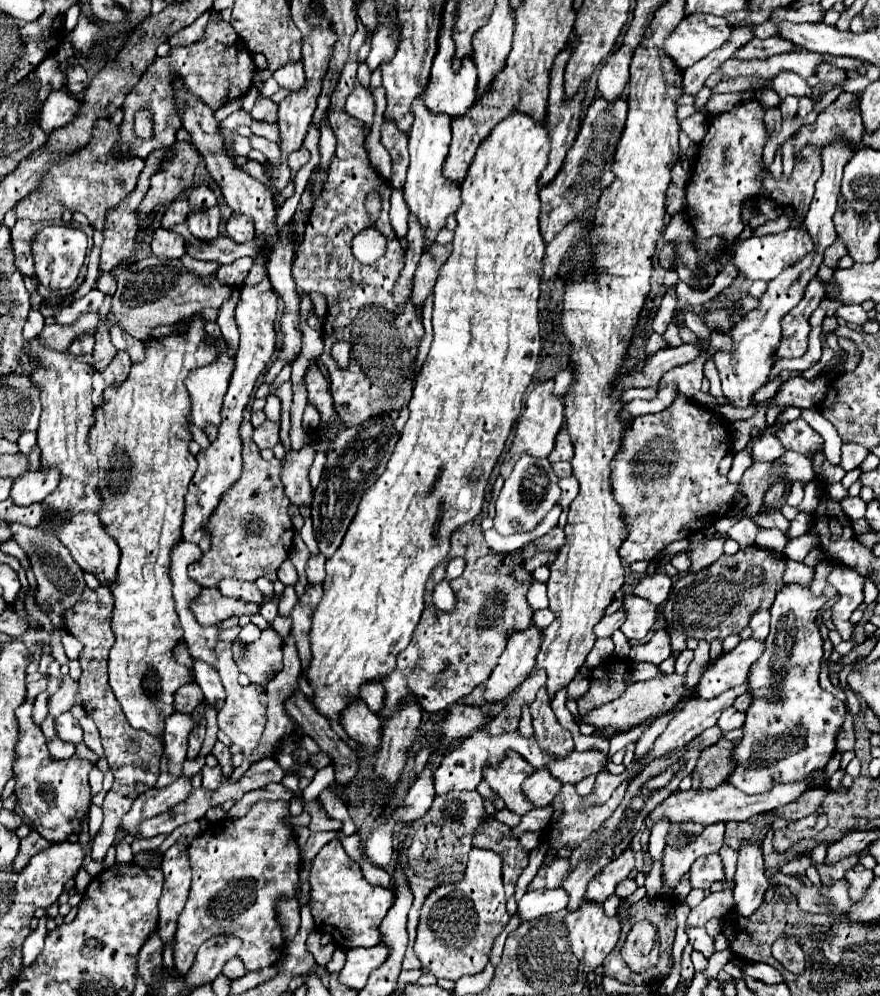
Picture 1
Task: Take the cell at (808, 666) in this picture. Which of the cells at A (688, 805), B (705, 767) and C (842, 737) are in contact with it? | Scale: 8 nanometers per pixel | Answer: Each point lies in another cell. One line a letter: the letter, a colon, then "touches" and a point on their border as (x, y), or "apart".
A: touches (773, 784)
B: touches (734, 761)
C: touches (840, 727)

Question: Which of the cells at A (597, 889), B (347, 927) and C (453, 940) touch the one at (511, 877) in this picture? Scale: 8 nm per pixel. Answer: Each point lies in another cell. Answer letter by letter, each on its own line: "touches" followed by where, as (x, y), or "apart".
A: apart
B: apart
C: touches (500, 867)

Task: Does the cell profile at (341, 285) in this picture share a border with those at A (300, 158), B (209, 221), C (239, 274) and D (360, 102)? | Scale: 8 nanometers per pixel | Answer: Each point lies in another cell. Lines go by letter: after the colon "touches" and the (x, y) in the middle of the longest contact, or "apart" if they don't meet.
A: apart
B: apart
C: apart
D: touches (346, 109)

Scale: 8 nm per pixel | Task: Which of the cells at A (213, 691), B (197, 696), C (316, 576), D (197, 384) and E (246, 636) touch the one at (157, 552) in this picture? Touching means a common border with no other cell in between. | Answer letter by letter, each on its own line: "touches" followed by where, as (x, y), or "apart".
A: touches (192, 674)
B: touches (176, 691)
C: apart
D: touches (193, 370)
E: apart

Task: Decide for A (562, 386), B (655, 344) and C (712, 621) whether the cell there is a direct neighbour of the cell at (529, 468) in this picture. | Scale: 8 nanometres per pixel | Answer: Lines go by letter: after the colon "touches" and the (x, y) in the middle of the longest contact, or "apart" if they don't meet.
A: apart
B: apart
C: apart

